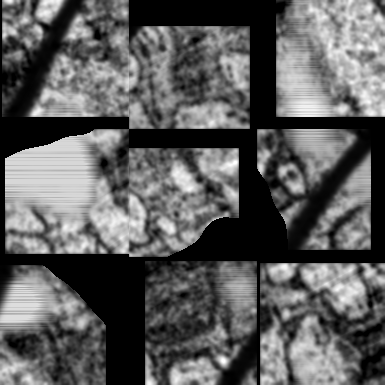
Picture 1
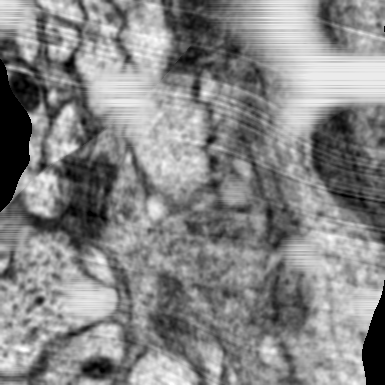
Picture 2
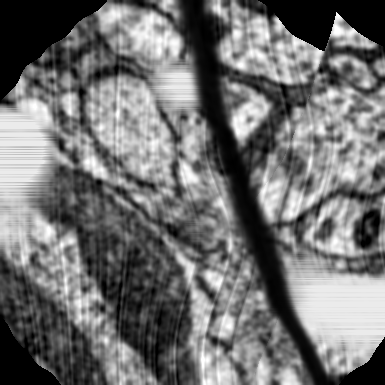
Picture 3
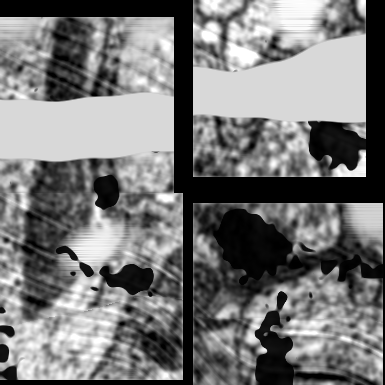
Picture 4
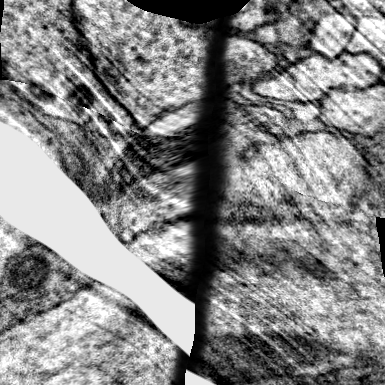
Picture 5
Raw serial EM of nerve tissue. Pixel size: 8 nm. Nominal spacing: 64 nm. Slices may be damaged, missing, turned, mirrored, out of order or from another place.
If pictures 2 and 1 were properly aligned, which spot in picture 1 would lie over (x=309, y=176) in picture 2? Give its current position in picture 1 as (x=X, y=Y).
(x=9, y=366)

